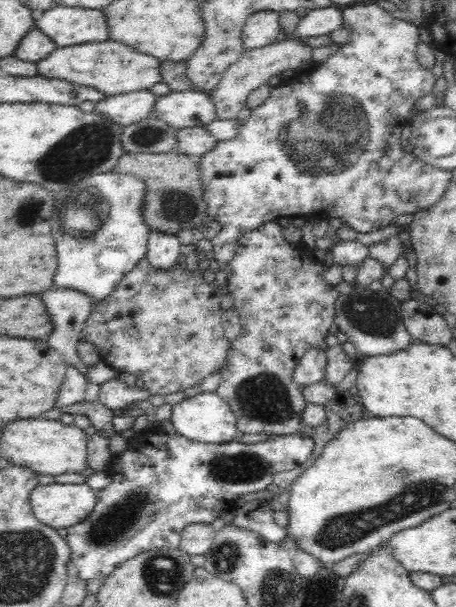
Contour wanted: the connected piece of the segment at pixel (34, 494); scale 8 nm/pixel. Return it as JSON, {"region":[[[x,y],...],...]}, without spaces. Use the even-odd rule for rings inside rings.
{"region":[[[87,483],[37,485],[29,492],[29,506],[37,521],[53,527],[69,528],[83,520],[97,502]]]}

